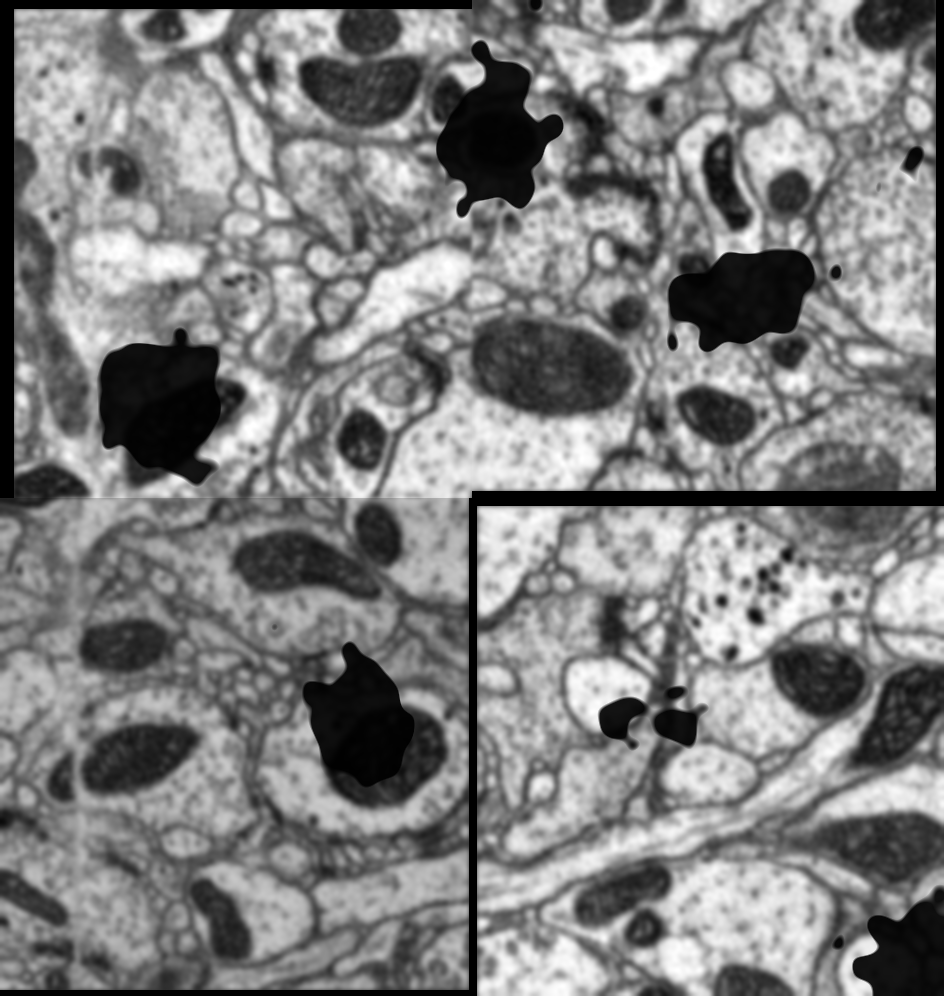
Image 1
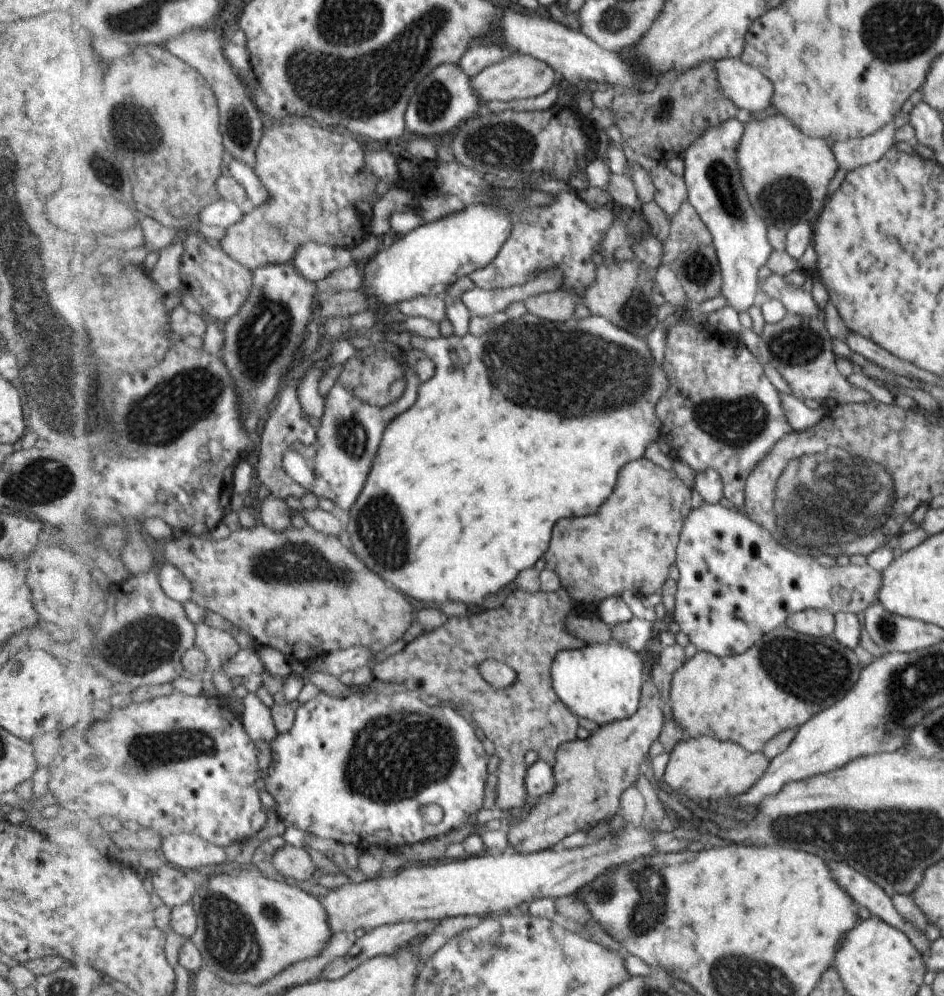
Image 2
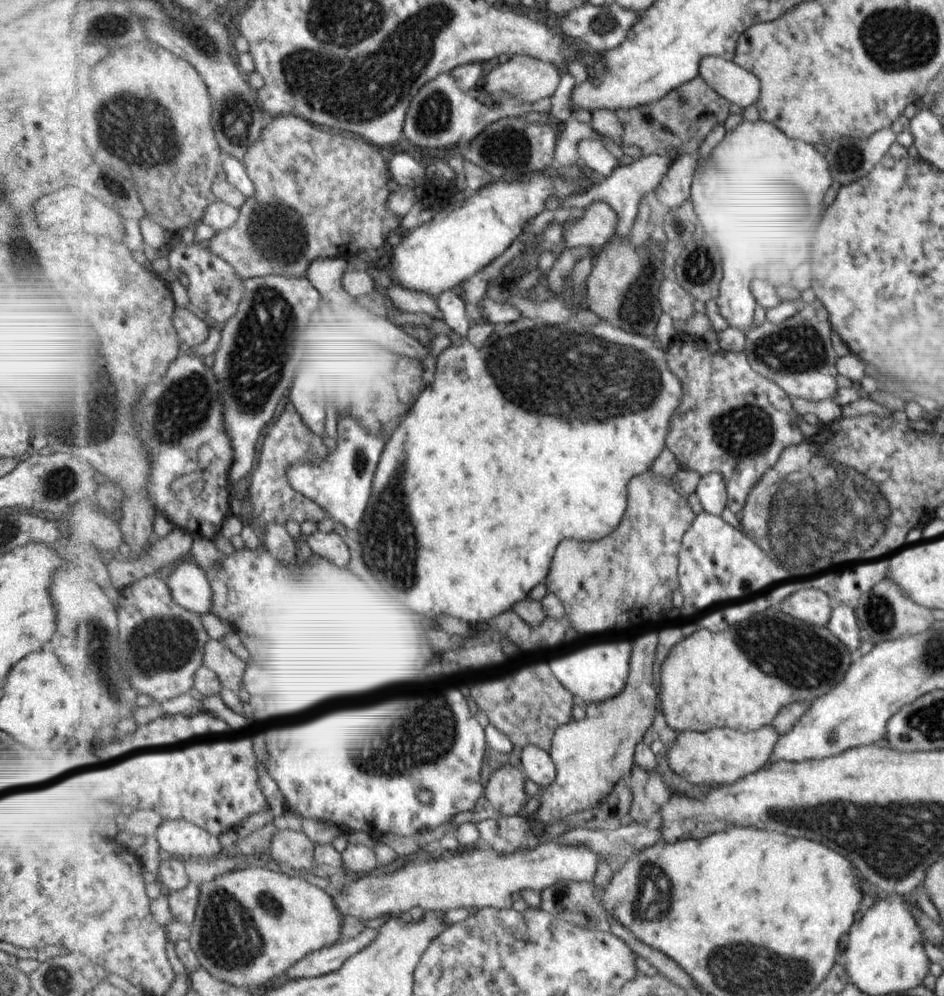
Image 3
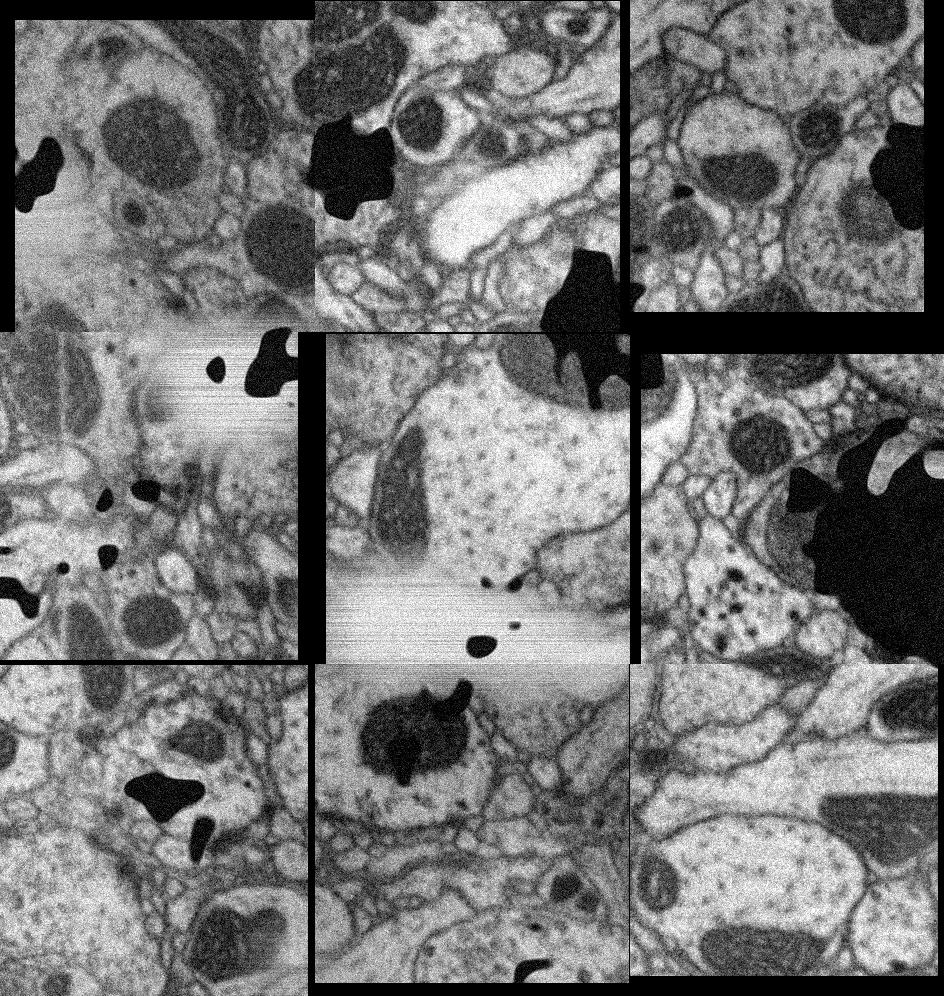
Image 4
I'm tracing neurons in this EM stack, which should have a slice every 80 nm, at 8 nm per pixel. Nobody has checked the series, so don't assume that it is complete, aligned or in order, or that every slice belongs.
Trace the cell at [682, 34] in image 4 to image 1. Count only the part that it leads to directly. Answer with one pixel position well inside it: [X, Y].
[749, 87]

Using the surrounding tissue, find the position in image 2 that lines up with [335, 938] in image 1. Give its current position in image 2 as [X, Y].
[338, 944]

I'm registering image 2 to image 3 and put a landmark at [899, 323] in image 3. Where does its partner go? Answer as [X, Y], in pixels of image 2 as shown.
[896, 313]

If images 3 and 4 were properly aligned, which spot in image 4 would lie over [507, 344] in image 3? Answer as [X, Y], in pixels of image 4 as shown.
[515, 339]

